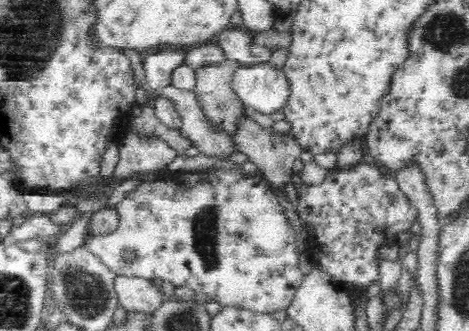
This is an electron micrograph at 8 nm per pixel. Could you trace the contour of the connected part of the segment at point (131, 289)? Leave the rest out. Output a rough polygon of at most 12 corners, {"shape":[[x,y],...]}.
{"shape":[[116,276],[118,305],[153,314],[162,288],[141,277]]}

